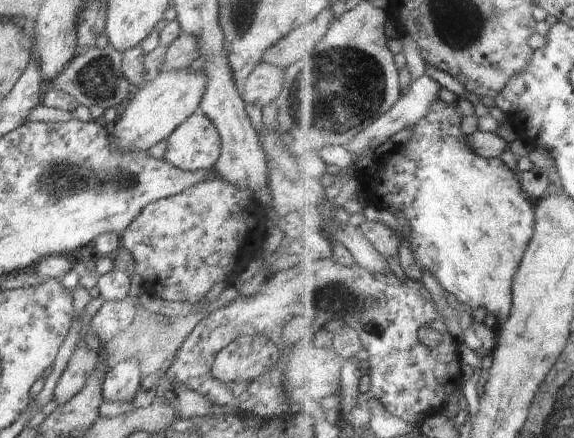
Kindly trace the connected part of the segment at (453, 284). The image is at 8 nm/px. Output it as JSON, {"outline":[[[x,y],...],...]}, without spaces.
{"outline":[[[437,102],[429,114],[412,128],[413,135],[411,139],[405,143],[398,145],[396,149],[391,150],[390,154],[383,156],[383,163],[377,169],[376,173],[367,176],[364,182],[365,186],[369,188],[373,196],[374,203],[379,203],[391,210],[394,214],[403,214],[409,224],[411,224],[411,238],[409,239],[416,264],[423,270],[424,273],[431,272],[441,284],[450,292],[454,294],[460,302],[467,304],[469,308],[474,311],[483,308],[489,315],[493,315],[497,319],[496,327],[500,329],[505,326],[509,320],[511,313],[514,312],[514,282],[521,268],[527,249],[530,248],[531,241],[534,240],[537,216],[536,205],[526,196],[525,190],[522,186],[522,180],[517,178],[517,174],[511,170],[511,167],[501,158],[485,158],[475,154],[472,146],[467,142],[468,134],[463,133],[461,126],[463,126],[463,115],[460,113],[458,104],[447,104],[447,102]]]}

